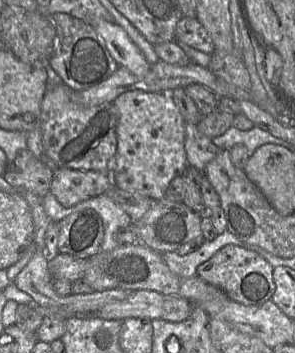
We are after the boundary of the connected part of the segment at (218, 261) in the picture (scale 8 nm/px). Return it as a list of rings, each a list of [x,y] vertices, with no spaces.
[[[229,244],[197,267],[197,276],[221,289],[231,300],[244,305],[262,305],[275,291],[271,264],[257,252]]]

